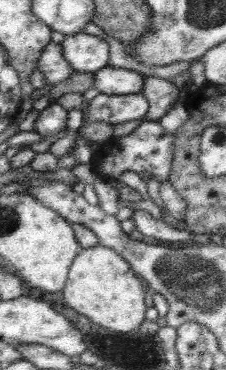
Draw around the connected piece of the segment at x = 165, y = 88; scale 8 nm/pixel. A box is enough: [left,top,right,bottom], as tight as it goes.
[142,76,180,120]

